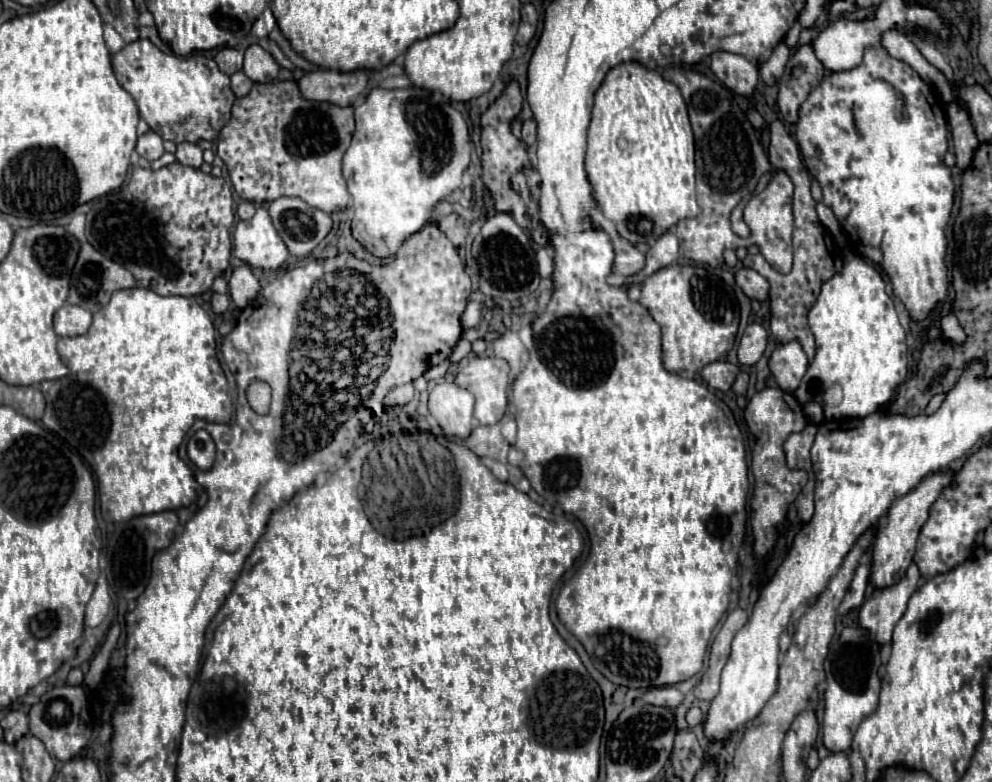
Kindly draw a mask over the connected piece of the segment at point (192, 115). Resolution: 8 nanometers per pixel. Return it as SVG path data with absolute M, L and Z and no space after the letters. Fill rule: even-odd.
M138 39L134 43L128 43L116 55L112 55L111 63L118 83L134 97L140 121L146 121L154 133L162 135L162 139L174 143L182 141L196 143L198 139L216 139L220 129L230 121L230 109L236 97L230 89L230 77L218 69L214 59L208 59L204 55L190 55L190 57L166 55L150 39Z

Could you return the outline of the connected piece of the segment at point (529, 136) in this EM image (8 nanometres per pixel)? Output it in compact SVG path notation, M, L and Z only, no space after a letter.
M526 119L522 123L522 139L526 145L534 145L536 143L536 121L534 119Z

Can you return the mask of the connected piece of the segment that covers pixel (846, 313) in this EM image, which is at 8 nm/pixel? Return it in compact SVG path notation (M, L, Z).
M849 253L846 255L842 271L836 273L832 279L828 279L822 285L822 293L814 307L808 313L808 325L810 331L816 337L816 357L810 363L802 387L796 391L796 397L806 401L818 401L822 403L822 393L830 385L838 383L844 389L844 399L838 407L826 409L824 415L828 419L842 419L842 417L866 417L870 413L876 413L882 405L886 405L894 389L906 379L908 373L908 361L906 361L906 331L898 321L898 315L894 311L894 301L886 295L886 283L878 269L868 263L860 255Z

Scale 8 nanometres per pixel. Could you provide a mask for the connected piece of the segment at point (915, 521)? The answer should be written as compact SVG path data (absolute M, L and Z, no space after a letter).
M934 473L922 479L922 483L910 491L908 495L904 495L902 499L896 499L888 511L888 521L884 523L884 527L880 529L878 537L874 539L874 547L872 547L872 571L870 571L870 583L874 589L886 589L896 585L902 575L906 575L908 565L912 563L914 557L914 547L916 547L916 539L918 533L922 529L922 523L926 523L928 513L930 513L930 503L934 503L934 499L938 499L942 487L950 485L950 475L942 475L942 473Z

